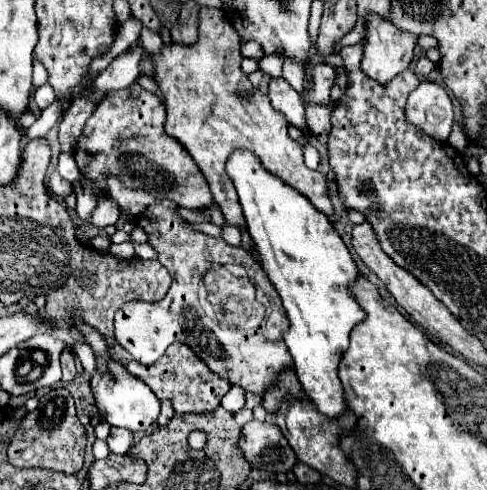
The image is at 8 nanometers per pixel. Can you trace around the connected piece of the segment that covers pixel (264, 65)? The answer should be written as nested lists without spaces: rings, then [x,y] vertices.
[[[282,53],[264,55],[264,57],[258,61],[258,67],[260,67],[264,73],[268,73],[268,75],[278,77],[278,75],[282,75],[282,61],[284,61],[282,57],[284,57]]]

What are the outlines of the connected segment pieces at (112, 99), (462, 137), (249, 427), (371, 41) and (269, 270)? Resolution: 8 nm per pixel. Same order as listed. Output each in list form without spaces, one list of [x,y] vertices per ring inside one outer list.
[[[132,83],[128,89],[110,91],[88,117],[82,135],[76,141],[74,159],[80,173],[98,187],[96,209],[90,215],[92,225],[104,229],[114,225],[120,215],[118,203],[108,193],[106,173],[118,177],[124,187],[142,189],[156,199],[168,199],[180,207],[202,211],[212,205],[214,197],[202,171],[186,147],[166,135],[164,119],[166,113],[160,97],[142,89],[138,83]]]
[[[456,122],[453,123],[452,131],[448,138],[448,144],[454,147],[458,152],[462,152],[467,145],[467,137]]]
[[[250,421],[242,427],[240,449],[254,469],[286,473],[294,467],[296,455],[274,423]]]
[[[366,15],[366,35],[362,71],[378,83],[388,83],[406,71],[412,61],[416,37],[396,29],[380,15]]]
[[[236,149],[226,161],[226,171],[236,187],[246,229],[252,237],[258,261],[262,263],[264,273],[268,275],[268,279],[272,281],[272,285],[276,287],[282,299],[282,305],[290,323],[288,331],[284,333],[284,343],[292,355],[294,371],[302,383],[302,389],[306,397],[312,399],[312,403],[318,407],[320,413],[328,417],[342,415],[346,411],[346,401],[344,401],[344,389],[338,379],[338,363],[342,359],[342,353],[348,347],[348,335],[352,327],[360,323],[366,315],[356,303],[356,299],[348,293],[350,283],[358,279],[358,267],[352,261],[344,241],[328,221],[328,217],[322,211],[318,211],[296,189],[282,183],[270,171],[264,171],[262,163],[258,161],[258,157],[252,155],[252,151]]]

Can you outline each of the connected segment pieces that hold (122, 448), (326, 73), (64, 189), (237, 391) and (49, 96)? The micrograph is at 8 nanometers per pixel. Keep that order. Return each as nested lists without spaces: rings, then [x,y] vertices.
[[[112,427],[108,439],[106,439],[108,447],[112,453],[120,453],[120,455],[126,455],[128,449],[132,447],[132,431],[126,431],[126,429],[118,429],[118,427]]]
[[[306,65],[306,69],[310,71],[310,81],[312,81],[312,87],[302,91],[302,99],[304,99],[304,105],[308,103],[326,103],[330,105],[330,99],[326,99],[326,95],[330,93],[330,87],[336,79],[336,69],[332,65]]]
[[[50,173],[50,177],[48,177],[48,187],[50,187],[56,195],[60,195],[60,197],[64,197],[64,195],[68,195],[68,193],[72,191],[72,185],[70,185],[68,181],[60,179],[58,173]]]
[[[232,385],[232,389],[222,397],[222,407],[230,413],[236,413],[244,409],[244,401],[246,401],[246,391],[238,385]]]
[[[46,83],[46,85],[42,85],[42,87],[38,87],[36,89],[36,93],[34,93],[34,101],[38,103],[38,107],[40,109],[46,109],[50,103],[54,103],[56,101],[56,95],[54,95],[54,89]]]

